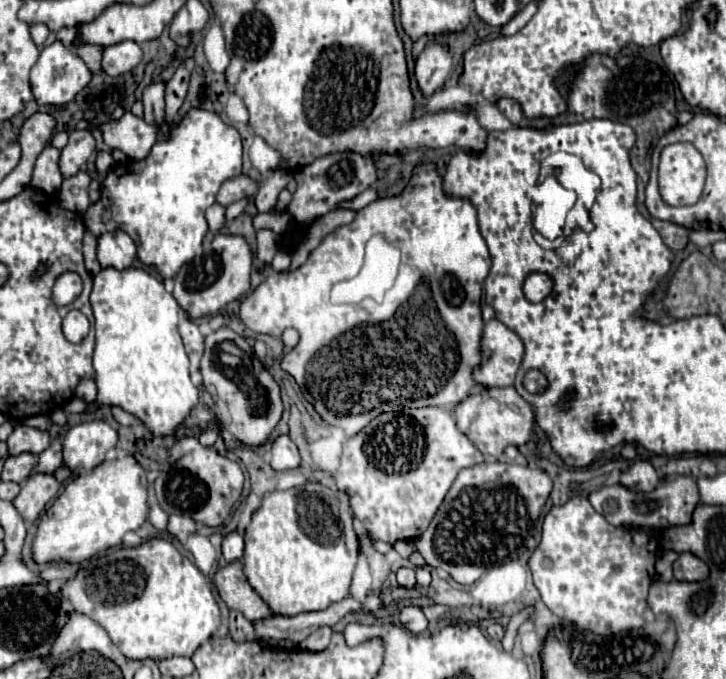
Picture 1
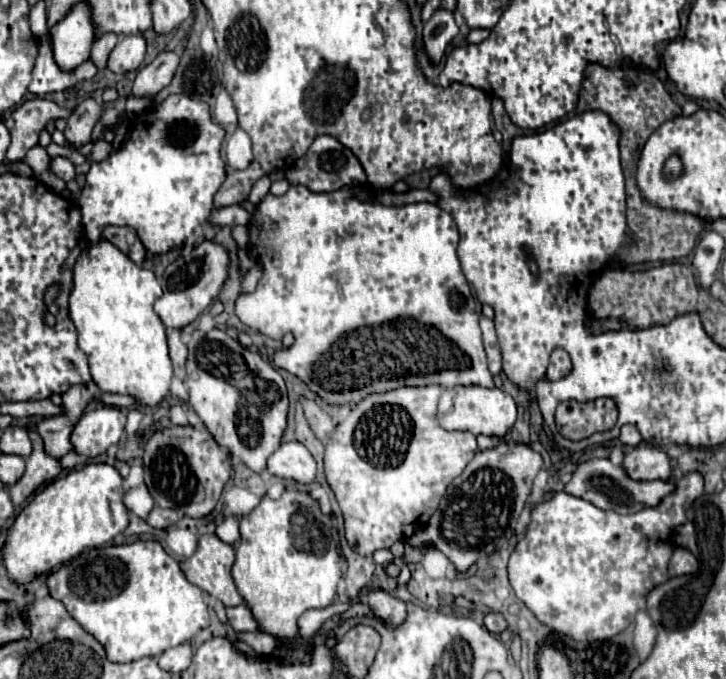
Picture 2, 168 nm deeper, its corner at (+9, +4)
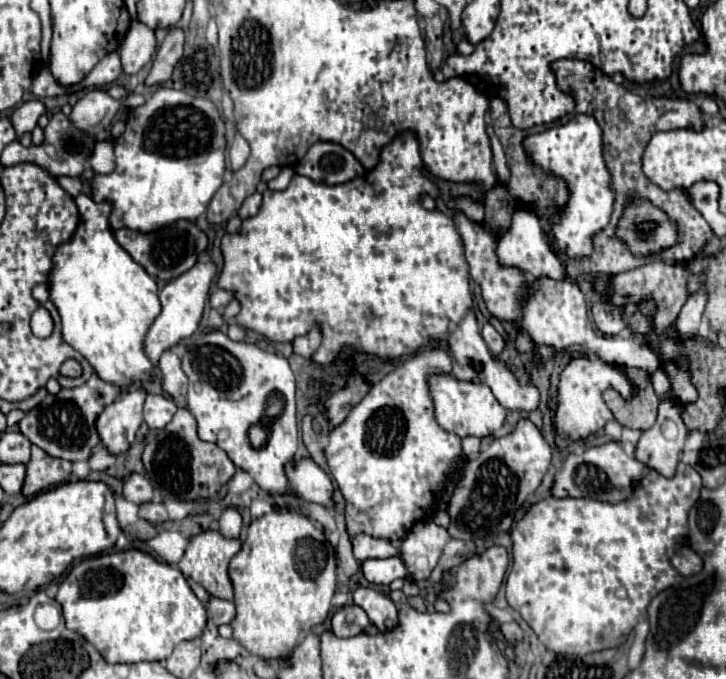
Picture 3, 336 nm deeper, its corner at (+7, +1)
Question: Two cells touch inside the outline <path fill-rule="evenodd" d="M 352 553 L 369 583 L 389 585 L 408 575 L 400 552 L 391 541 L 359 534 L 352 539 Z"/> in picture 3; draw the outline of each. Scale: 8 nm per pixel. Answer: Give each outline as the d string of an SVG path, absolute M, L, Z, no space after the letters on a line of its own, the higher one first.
M365 534L356 535L352 539L352 553L358 562L367 559L389 559L389 557L400 556L400 552L393 546L391 541L376 539Z
M389 557L389 559L367 559L360 562L360 570L369 583L376 585L389 585L399 578L408 575L402 558Z

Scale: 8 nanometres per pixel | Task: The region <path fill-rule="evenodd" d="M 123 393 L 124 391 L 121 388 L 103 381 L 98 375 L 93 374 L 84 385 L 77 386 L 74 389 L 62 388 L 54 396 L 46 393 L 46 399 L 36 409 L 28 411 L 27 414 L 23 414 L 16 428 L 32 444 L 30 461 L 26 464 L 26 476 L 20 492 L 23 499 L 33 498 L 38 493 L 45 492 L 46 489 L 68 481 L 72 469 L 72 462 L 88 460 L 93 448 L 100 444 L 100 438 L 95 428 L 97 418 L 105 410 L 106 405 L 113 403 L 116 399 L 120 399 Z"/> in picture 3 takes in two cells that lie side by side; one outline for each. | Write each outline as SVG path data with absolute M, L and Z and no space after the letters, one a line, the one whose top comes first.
M93 374L84 385L77 386L74 389L62 388L54 396L46 393L46 399L36 409L23 414L16 428L31 441L31 444L38 445L51 457L65 459L70 462L86 461L92 454L93 448L100 444L100 438L95 428L97 418L105 410L106 405L120 399L123 393L124 391L121 388L103 381L98 375Z
M32 444L30 461L26 464L26 476L21 494L30 499L46 489L68 481L72 462L51 457L41 447Z

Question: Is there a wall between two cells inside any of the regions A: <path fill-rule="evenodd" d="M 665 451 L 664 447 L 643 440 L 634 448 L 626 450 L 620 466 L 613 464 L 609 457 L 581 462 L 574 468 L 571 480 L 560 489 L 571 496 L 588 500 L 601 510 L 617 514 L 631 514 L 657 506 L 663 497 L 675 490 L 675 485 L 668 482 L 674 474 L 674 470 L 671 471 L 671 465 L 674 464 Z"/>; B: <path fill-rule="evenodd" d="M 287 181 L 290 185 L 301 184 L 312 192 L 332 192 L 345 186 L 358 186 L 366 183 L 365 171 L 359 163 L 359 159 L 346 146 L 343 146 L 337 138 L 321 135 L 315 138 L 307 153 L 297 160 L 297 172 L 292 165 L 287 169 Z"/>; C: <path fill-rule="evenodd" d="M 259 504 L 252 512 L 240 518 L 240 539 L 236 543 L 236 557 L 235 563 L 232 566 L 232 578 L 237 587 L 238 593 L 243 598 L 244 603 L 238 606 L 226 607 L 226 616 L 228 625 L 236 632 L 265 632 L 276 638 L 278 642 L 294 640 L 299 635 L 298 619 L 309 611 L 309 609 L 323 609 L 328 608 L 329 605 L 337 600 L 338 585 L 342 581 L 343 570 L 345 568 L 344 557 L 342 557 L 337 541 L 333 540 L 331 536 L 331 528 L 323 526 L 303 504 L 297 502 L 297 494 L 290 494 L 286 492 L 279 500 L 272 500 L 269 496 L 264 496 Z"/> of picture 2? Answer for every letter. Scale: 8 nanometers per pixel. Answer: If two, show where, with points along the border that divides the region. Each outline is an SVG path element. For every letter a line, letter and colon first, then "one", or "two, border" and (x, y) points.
A: two, border (622, 464), (625, 471), (635, 479), (663, 479), (667, 481)
B: one
C: two, border (244, 603), (256, 622), (257, 630)

